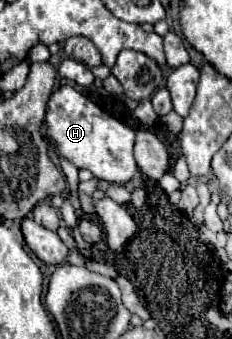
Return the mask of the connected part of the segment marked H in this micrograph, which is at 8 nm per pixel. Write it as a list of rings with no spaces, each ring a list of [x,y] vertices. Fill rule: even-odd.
[[[59,87],[51,95],[45,121],[49,141],[55,143],[57,153],[67,157],[77,169],[87,169],[97,179],[103,179],[111,185],[125,185],[139,171],[133,157],[135,131],[99,109],[89,97],[81,95],[73,87]]]

